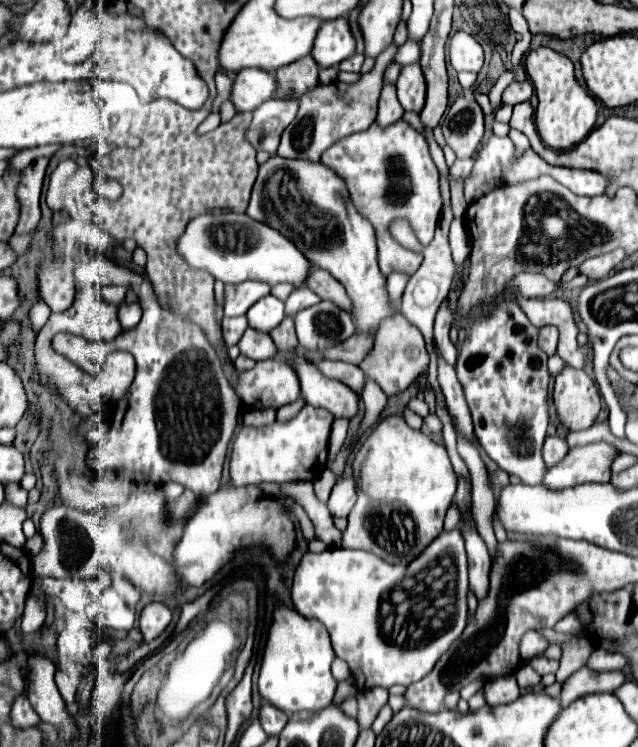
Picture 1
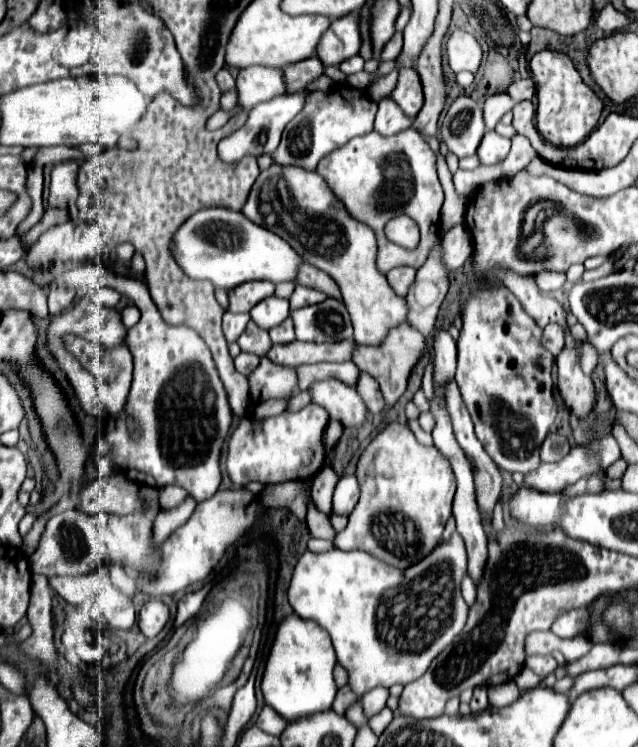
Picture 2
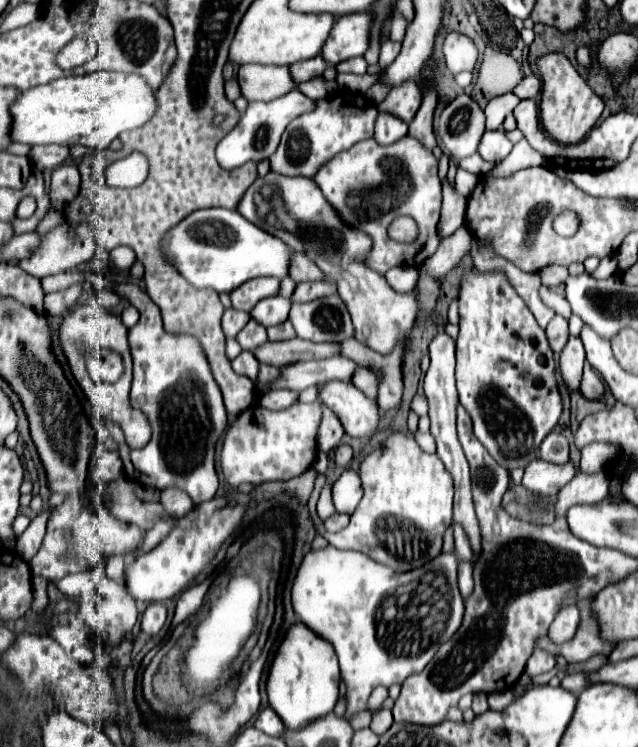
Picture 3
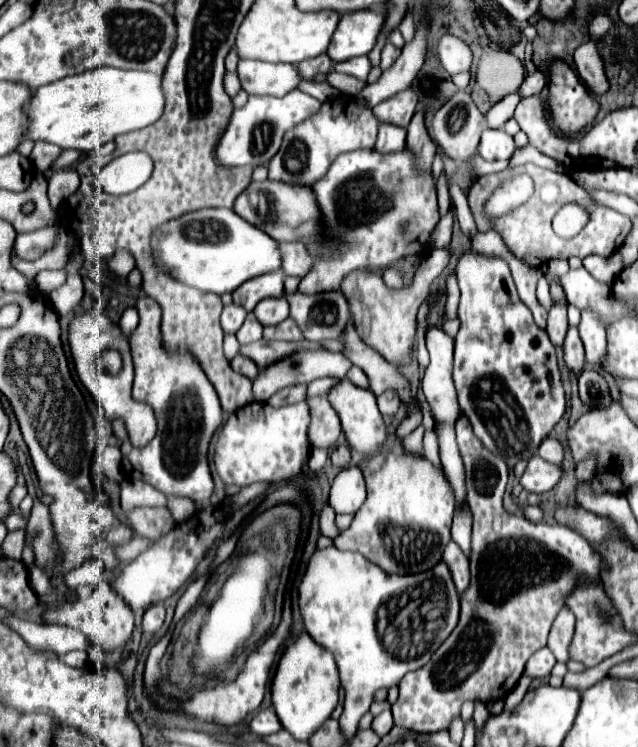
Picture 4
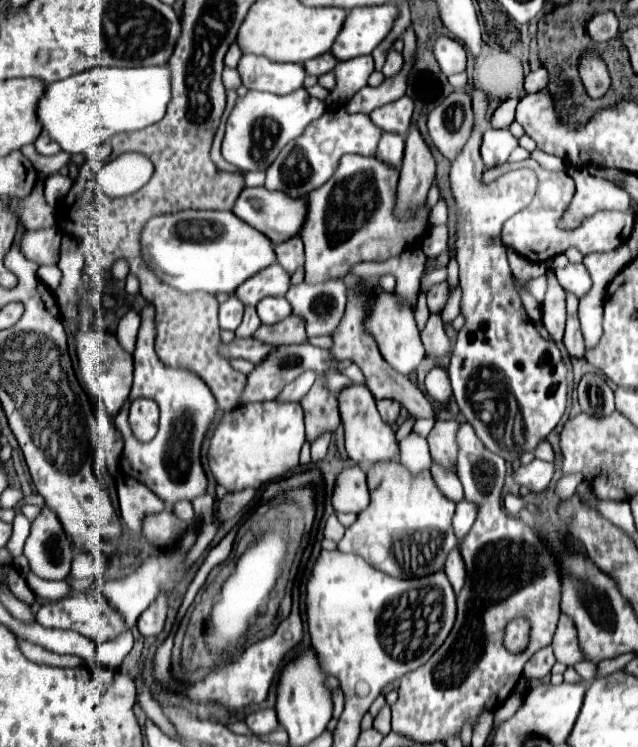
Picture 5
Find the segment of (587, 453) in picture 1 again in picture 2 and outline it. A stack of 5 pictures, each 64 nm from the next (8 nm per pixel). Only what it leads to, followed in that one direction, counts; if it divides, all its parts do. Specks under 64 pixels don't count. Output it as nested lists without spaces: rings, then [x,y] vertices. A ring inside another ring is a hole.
[[[584,446],[572,448],[570,454],[556,464],[544,464],[542,462],[536,470],[532,470],[524,476],[524,484],[534,488],[534,490],[540,490],[540,492],[556,494],[556,492],[564,490],[566,486],[574,484],[576,480],[580,480],[582,476],[592,474],[592,472],[600,472],[606,488],[610,490],[621,488],[621,480],[608,478],[605,471],[598,468],[596,458],[586,456]]]

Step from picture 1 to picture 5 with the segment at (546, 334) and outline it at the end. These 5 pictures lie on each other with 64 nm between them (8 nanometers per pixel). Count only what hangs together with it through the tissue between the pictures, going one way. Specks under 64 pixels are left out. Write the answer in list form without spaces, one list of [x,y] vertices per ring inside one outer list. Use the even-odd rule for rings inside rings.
[[[554,270],[546,272],[548,290],[542,302],[542,324],[554,338],[554,342],[560,342],[564,336],[564,322],[566,322],[566,302],[564,302],[564,290],[556,280]]]

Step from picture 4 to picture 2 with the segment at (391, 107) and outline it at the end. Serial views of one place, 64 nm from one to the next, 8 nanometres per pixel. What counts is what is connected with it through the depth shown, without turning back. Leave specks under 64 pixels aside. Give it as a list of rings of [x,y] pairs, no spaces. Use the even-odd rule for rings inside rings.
[[[416,70],[412,72],[402,72],[398,76],[398,84],[390,98],[402,108],[402,112],[410,118],[416,118],[416,114],[422,108],[422,88],[420,88],[420,78],[416,76]]]

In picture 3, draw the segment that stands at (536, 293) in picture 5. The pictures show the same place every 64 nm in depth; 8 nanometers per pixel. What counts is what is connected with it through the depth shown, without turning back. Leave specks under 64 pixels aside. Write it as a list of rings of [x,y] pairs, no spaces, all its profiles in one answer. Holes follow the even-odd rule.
[[[542,286],[540,288],[540,298],[552,308],[552,310],[556,310],[560,316],[564,316],[564,318],[570,318],[570,304],[568,304],[568,300],[562,296],[562,294],[558,294],[556,290],[552,290],[552,288],[548,288],[548,286]]]

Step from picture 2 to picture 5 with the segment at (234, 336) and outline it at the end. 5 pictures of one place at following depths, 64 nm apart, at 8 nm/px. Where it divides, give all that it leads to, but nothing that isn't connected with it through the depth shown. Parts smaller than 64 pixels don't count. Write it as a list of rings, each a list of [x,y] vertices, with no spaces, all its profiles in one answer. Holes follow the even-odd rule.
[[[232,294],[226,302],[220,304],[218,308],[218,318],[220,318],[220,328],[224,330],[236,330],[240,326],[244,312],[244,304]]]

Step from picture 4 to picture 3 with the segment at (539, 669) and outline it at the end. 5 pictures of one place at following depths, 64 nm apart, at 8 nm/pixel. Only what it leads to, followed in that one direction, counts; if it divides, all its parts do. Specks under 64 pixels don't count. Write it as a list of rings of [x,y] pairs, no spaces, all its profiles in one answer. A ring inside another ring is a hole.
[[[536,650],[526,664],[526,674],[528,676],[538,676],[538,674],[550,672],[554,666],[556,666],[556,656],[554,654],[550,654],[548,650]]]

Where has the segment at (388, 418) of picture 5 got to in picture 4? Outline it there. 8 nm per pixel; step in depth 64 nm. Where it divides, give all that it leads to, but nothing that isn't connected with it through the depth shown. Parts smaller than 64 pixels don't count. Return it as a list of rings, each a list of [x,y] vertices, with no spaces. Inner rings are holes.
[[[384,392],[382,396],[378,396],[378,408],[382,416],[394,416],[398,406],[400,406],[400,398],[394,392]]]

